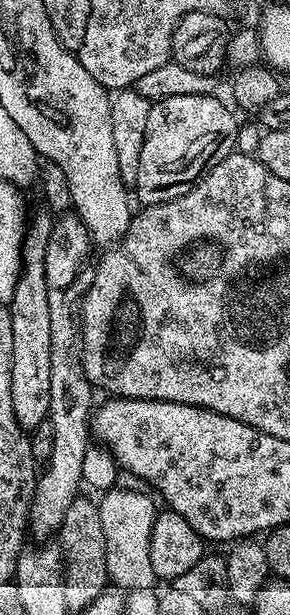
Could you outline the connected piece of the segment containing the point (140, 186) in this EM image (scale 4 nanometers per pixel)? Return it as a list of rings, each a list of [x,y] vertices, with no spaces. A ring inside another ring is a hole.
[[[217,94],[164,97],[159,103],[150,104],[144,149],[140,149],[140,169],[132,185],[133,190],[138,190],[139,204],[172,201],[188,193],[235,150],[238,119],[218,98]]]

